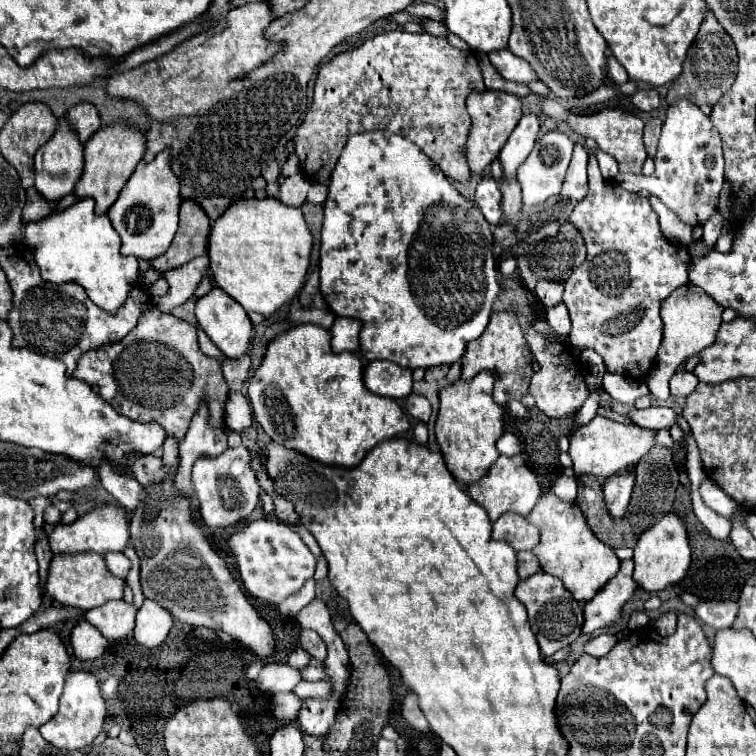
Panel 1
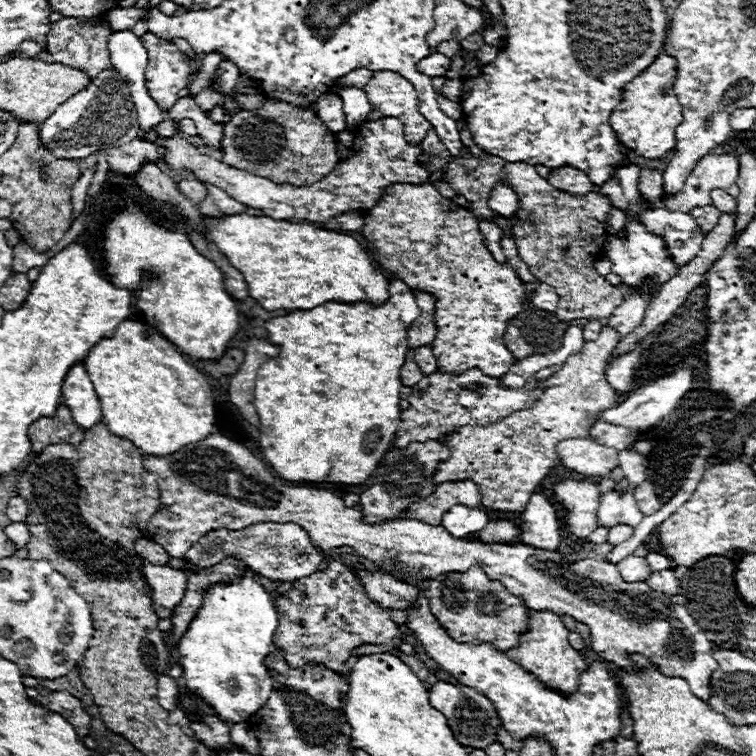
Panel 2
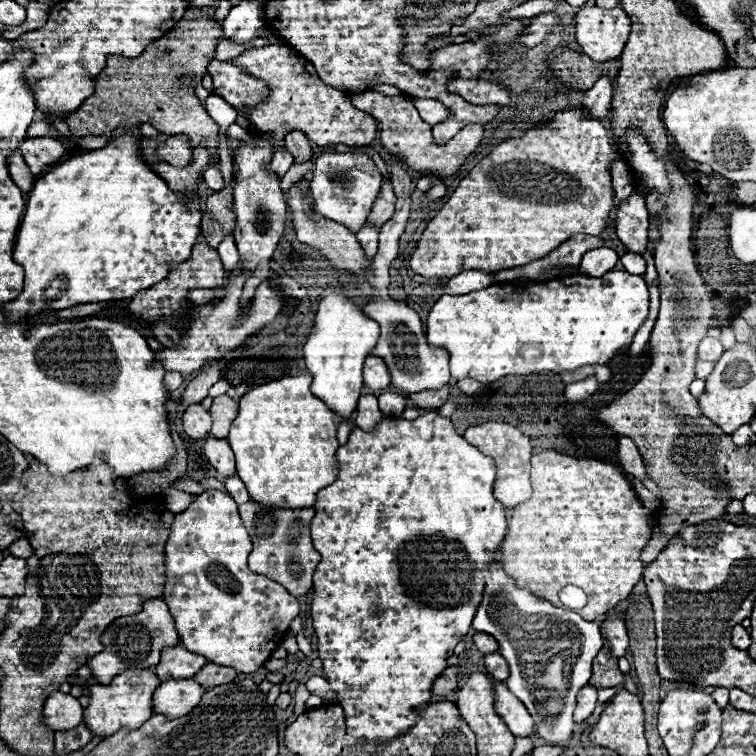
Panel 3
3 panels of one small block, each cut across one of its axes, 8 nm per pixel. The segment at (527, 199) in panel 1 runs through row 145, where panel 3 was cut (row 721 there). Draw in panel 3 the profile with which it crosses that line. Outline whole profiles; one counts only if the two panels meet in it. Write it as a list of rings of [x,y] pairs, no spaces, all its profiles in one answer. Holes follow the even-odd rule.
[[[494,560],[472,628],[498,640],[498,652],[504,654],[510,666],[506,686],[532,714],[538,736],[548,744],[570,740],[576,694],[590,680],[592,660],[602,648],[598,622],[588,622],[572,610],[556,608],[550,602],[534,598],[530,590],[516,588],[514,580]]]

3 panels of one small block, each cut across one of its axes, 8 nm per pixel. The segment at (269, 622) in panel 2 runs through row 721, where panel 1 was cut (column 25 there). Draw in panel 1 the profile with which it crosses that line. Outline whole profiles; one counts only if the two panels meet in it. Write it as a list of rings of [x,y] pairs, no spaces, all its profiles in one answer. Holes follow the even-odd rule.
[[[80,198],[64,210],[28,222],[24,226],[22,244],[32,252],[40,274],[46,282],[64,284],[78,282],[88,298],[108,312],[116,312],[138,278],[138,260],[120,254],[120,236],[112,228],[106,214],[94,212],[92,198]]]

